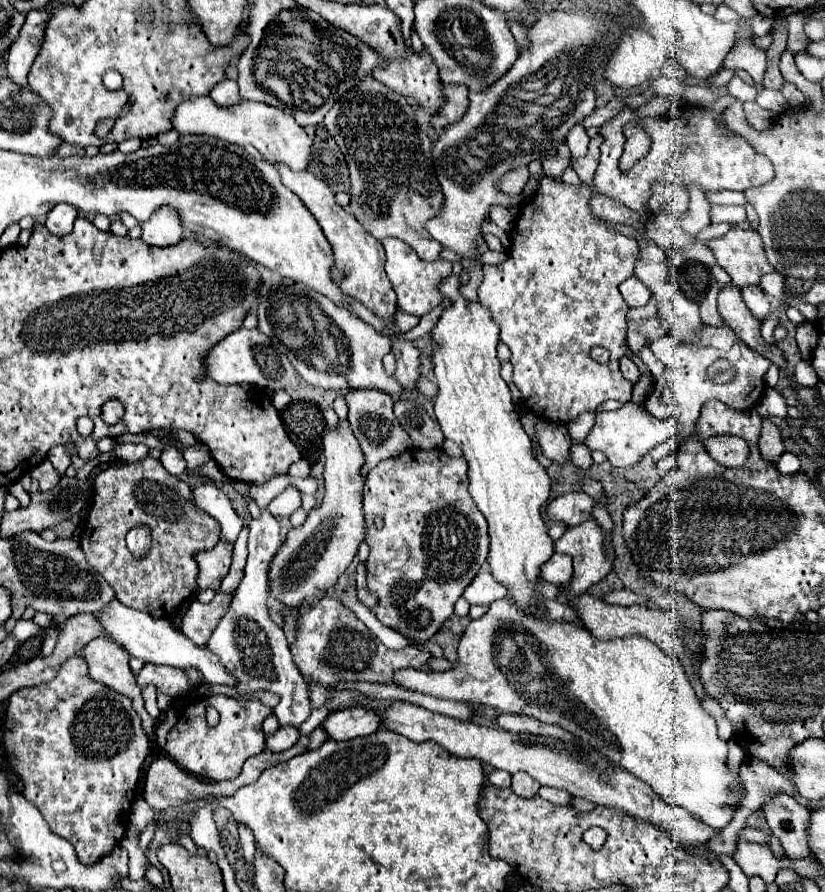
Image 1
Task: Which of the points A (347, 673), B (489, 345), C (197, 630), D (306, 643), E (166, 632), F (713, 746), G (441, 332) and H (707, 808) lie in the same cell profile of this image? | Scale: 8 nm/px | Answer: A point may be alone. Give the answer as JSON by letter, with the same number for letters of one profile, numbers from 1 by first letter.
{"A":1,"B":2,"C":3,"D":1,"E":4,"F":5,"G":2,"H":5}

